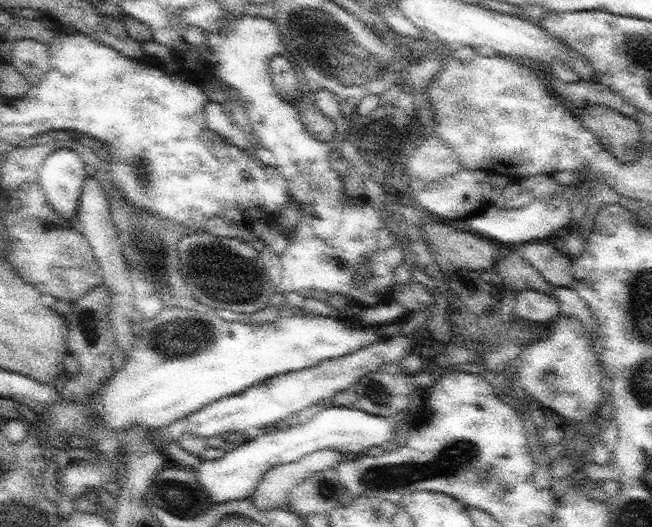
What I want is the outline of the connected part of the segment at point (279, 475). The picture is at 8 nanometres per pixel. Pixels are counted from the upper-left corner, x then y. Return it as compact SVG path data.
M324 448L303 456L300 460L275 466L266 472L250 500L260 511L290 510L290 494L292 488L296 488L296 484L304 482L316 472L336 469L342 461L349 458L344 452Z

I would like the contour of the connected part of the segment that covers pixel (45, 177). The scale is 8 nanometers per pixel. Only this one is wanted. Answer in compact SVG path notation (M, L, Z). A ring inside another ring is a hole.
M60 148L45 158L39 180L54 210L78 225L76 214L88 178L85 162L74 148Z

